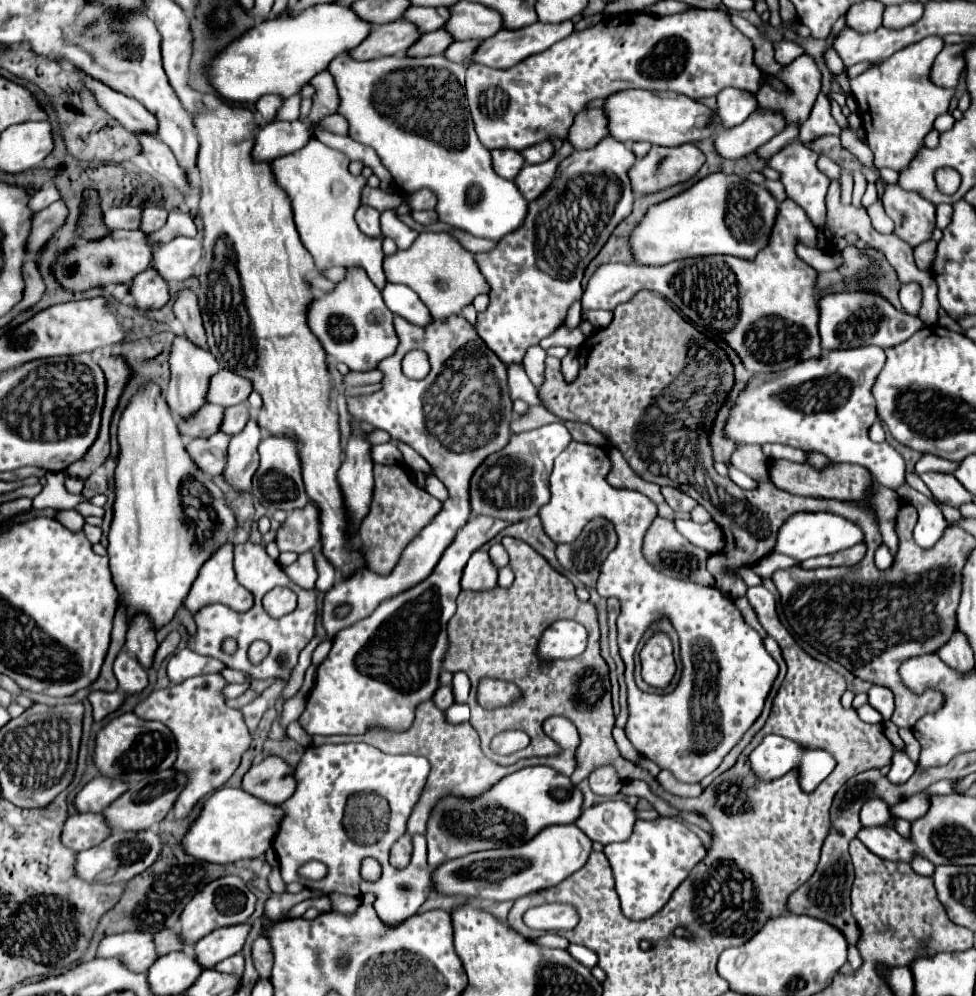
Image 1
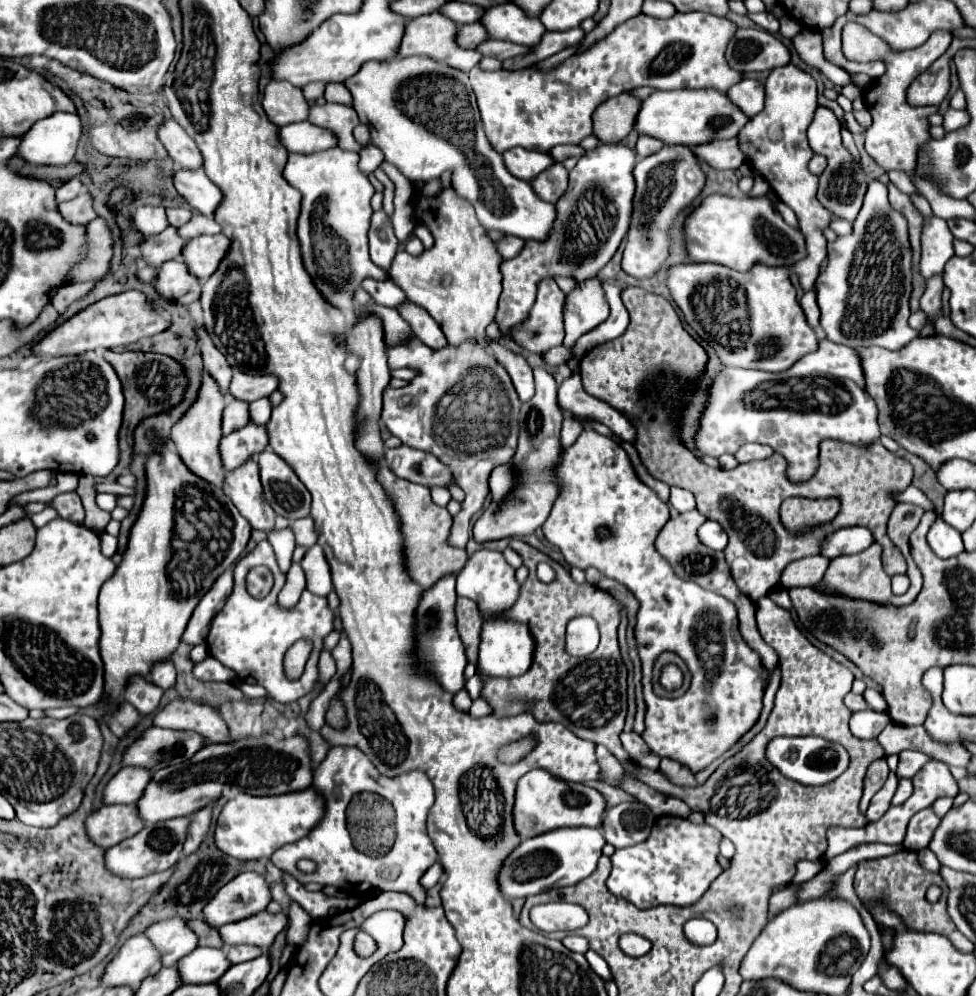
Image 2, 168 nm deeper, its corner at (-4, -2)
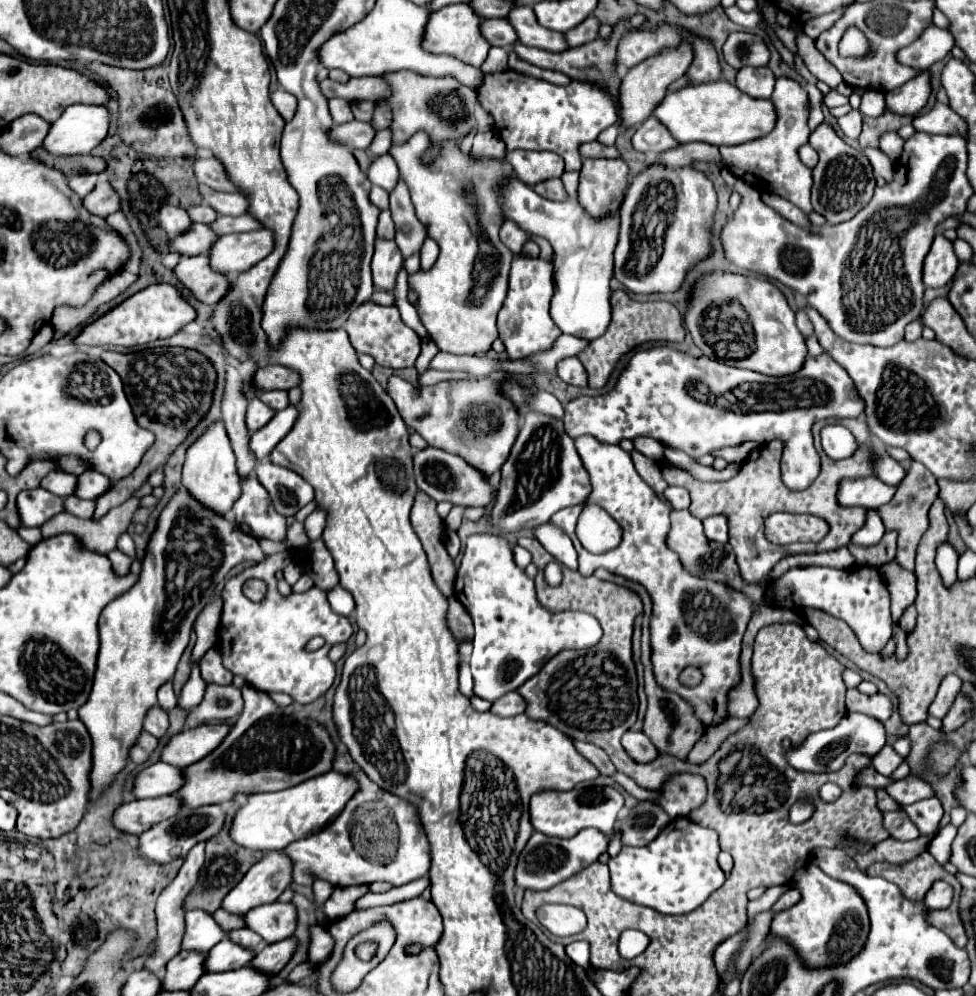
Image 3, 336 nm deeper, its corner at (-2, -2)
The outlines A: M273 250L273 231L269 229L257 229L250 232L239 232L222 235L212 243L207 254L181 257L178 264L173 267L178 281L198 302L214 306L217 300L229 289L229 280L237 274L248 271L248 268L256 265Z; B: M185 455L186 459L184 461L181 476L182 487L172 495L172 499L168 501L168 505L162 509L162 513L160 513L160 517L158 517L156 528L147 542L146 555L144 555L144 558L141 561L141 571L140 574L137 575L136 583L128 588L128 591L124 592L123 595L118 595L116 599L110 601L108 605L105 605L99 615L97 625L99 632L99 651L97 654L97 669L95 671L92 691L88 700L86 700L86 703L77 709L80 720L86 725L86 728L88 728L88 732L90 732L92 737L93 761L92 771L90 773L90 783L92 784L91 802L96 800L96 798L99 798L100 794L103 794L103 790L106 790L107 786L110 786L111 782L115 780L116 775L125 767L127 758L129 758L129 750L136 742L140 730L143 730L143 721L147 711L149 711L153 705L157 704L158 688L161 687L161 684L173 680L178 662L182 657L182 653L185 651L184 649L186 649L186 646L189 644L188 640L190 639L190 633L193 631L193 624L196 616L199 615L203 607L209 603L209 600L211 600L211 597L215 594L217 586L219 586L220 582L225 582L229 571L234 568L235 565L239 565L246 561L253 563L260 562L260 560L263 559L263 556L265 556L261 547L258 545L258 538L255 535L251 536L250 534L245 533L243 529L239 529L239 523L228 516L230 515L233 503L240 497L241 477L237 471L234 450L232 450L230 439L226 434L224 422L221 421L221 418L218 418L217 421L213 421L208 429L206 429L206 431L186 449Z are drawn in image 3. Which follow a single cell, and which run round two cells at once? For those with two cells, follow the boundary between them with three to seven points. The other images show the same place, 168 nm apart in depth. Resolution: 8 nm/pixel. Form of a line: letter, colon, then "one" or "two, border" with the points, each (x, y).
A: two, border (207, 254), (208, 264), (229, 279)
B: two, border (182, 486), (204, 505), (227, 516)

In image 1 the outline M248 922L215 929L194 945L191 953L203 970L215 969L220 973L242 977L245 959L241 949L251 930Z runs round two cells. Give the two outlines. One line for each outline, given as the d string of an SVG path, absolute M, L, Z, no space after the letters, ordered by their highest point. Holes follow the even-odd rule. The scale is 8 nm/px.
M244 922L222 927L200 939L191 950L198 965L201 965L203 970L214 969L220 961L241 952L251 930L250 926L248 922Z
M241 952L236 953L231 957L227 957L224 961L220 961L214 967L215 970L219 971L220 973L225 974L233 974L234 977L242 977L242 973L244 971L244 957L241 955Z

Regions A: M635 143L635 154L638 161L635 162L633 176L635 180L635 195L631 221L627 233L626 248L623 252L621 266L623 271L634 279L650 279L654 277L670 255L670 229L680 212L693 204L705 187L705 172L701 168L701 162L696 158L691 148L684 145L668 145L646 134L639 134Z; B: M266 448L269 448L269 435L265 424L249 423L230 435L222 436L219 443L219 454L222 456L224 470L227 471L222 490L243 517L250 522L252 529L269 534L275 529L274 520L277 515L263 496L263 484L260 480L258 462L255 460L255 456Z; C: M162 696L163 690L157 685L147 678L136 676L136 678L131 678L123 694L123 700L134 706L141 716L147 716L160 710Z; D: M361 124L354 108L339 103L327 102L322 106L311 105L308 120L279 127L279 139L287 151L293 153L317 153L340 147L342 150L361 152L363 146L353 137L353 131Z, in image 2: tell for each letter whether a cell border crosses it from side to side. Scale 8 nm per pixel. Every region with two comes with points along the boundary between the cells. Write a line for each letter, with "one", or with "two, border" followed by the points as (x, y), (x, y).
A: two, border (664, 143), (655, 152), (638, 159)
B: two, border (254, 458), (247, 459), (227, 472)
C: one
D: two, border (307, 120), (328, 129), (335, 136), (337, 145)

